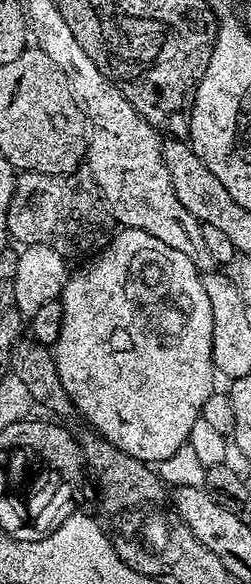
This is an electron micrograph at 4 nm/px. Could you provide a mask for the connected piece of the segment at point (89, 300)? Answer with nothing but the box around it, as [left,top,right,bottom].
[53,228,217,466]

